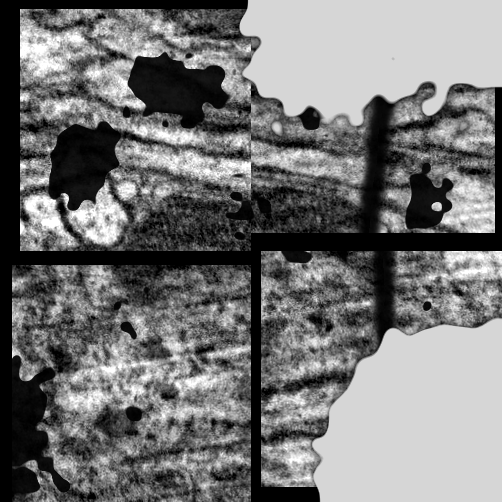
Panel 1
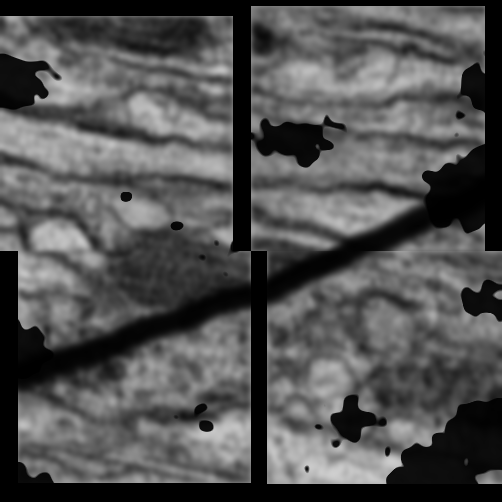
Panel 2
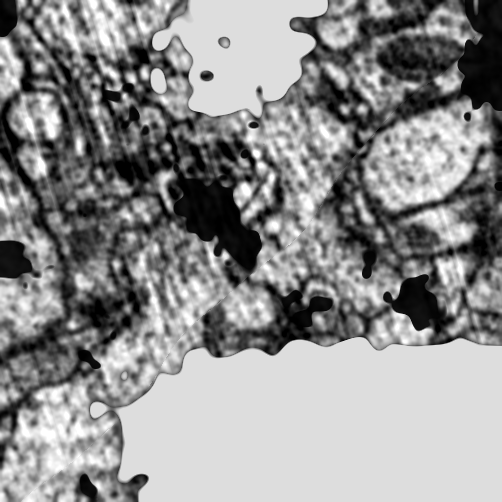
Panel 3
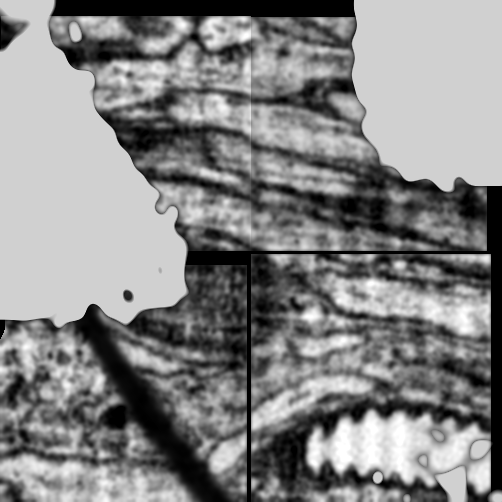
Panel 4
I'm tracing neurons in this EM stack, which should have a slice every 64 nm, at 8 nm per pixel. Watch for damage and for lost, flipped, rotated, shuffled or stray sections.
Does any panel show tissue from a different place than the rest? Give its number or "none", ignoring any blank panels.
3

